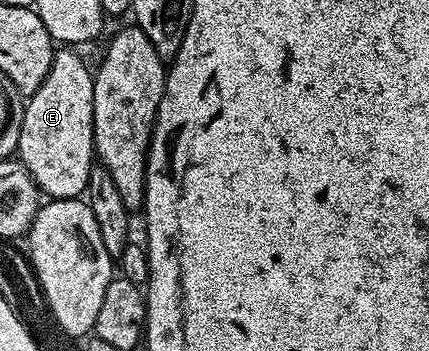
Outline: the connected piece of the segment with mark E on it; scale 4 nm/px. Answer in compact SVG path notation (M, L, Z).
M61 49L53 56L53 64L39 89L28 96L23 113L23 129L19 129L16 158L29 170L37 190L49 199L76 199L86 194L89 174L95 166L93 150L93 81L94 72L73 49Z

